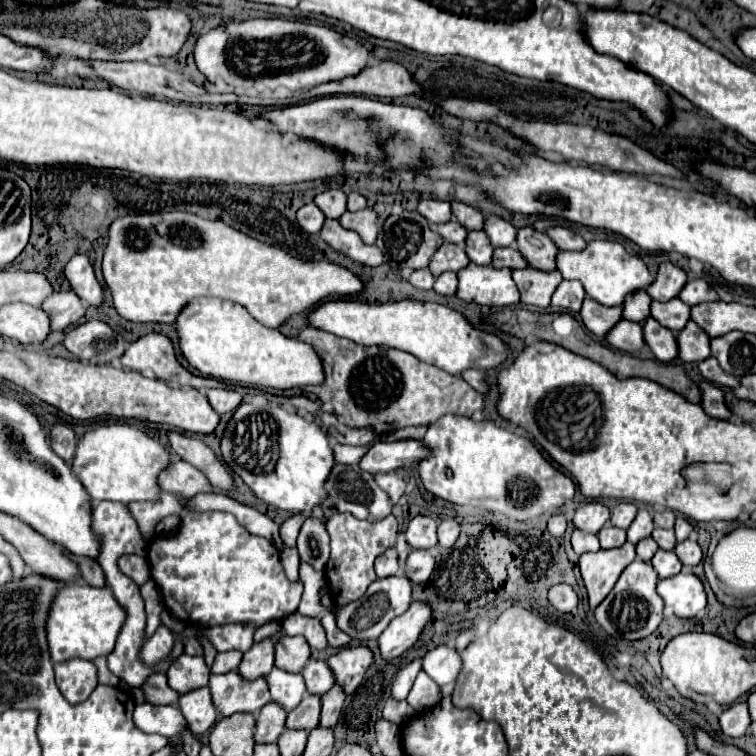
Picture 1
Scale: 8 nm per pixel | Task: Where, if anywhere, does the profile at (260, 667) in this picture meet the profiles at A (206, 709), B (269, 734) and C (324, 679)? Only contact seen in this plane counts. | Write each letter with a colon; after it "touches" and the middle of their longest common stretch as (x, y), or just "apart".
A: apart
B: apart
C: apart

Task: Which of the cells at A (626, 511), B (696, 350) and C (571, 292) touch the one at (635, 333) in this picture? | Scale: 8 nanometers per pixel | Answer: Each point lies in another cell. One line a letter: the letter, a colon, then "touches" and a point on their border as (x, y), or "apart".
A: apart
B: apart
C: apart

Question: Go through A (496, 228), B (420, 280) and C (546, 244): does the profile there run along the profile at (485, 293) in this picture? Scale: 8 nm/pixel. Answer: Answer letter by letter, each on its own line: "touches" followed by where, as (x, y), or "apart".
A: apart
B: apart
C: apart

